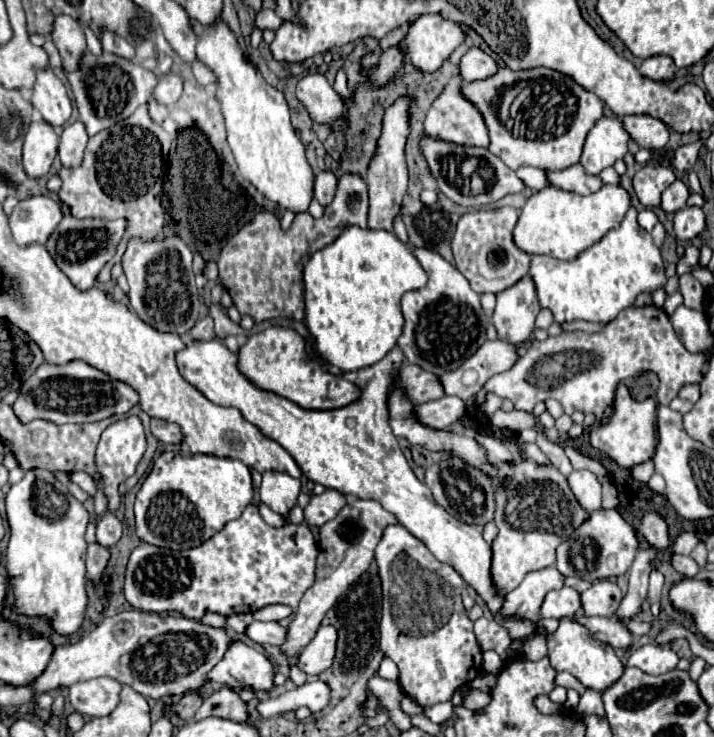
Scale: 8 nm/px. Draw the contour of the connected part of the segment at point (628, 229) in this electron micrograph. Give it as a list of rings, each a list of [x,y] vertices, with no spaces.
[[[630,206],[618,228],[610,230],[600,242],[584,250],[572,262],[552,256],[532,256],[530,276],[536,284],[540,306],[552,310],[556,322],[588,320],[608,324],[620,310],[632,306],[638,294],[652,294],[666,284],[660,250],[654,246],[652,236],[638,226],[636,214],[636,208]]]

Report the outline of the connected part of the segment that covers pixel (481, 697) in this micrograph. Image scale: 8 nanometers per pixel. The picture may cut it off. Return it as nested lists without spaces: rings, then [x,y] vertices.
[[[466,690],[462,694],[462,706],[468,710],[480,710],[484,708],[484,704],[488,704],[488,700],[490,700],[490,694],[480,690]]]

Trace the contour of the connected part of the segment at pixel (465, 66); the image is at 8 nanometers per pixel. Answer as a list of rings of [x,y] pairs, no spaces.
[[[470,48],[470,52],[462,58],[460,62],[460,76],[466,82],[474,82],[474,80],[484,80],[490,78],[498,72],[498,64],[492,56],[488,56],[486,52],[482,52],[480,48]]]

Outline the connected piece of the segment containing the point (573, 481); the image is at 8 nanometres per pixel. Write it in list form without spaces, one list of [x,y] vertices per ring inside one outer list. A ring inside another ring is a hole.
[[[576,470],[568,476],[568,484],[570,490],[574,492],[578,504],[586,510],[586,512],[594,512],[596,508],[600,508],[600,500],[602,500],[602,486],[598,482],[598,478],[588,472],[588,470]]]

